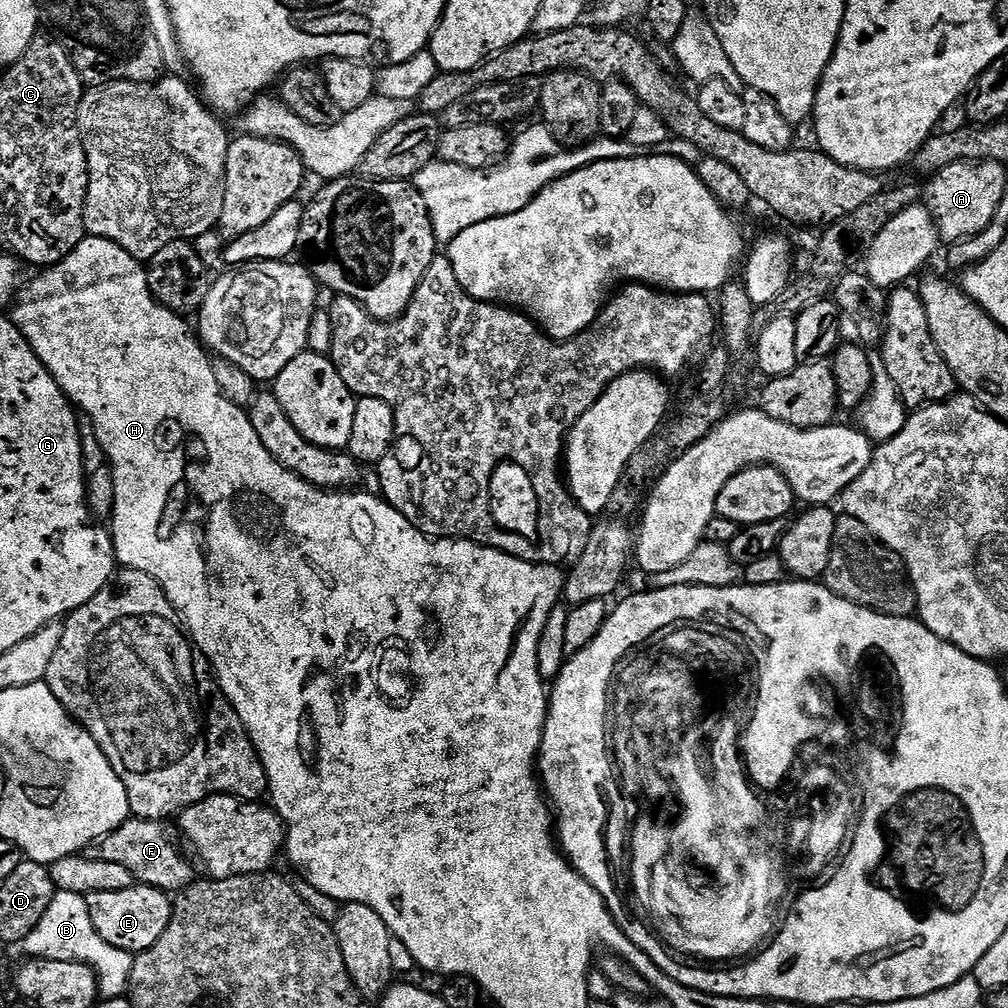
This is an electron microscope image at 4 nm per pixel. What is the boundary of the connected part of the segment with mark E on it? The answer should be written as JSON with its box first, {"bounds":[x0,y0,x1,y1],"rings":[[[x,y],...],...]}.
{"bounds":[84,882,173,954],"rings":[[[139,882],[133,883],[131,888],[126,890],[102,890],[92,892],[84,897],[86,910],[90,910],[90,922],[94,922],[94,930],[110,942],[122,954],[139,954],[150,950],[166,926],[170,926],[172,917],[173,897],[160,888],[152,888],[148,884]]]}

